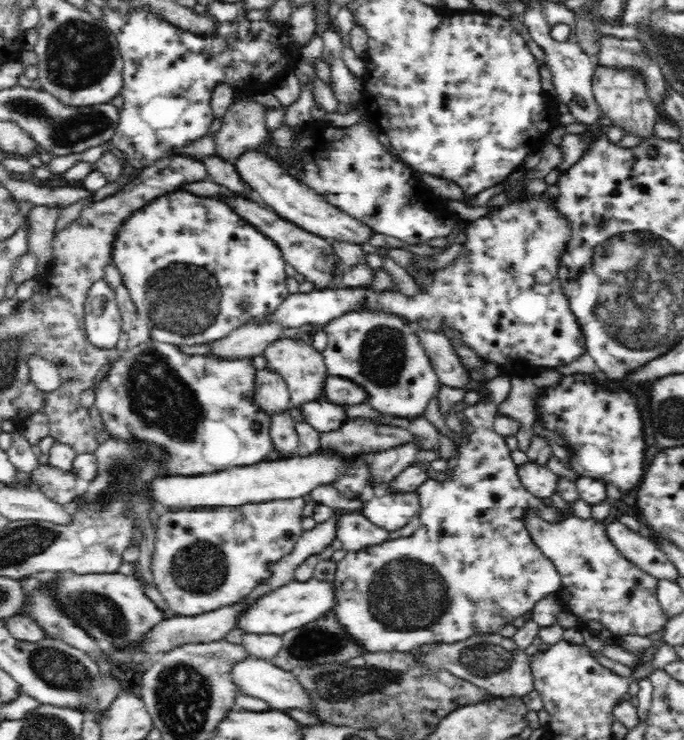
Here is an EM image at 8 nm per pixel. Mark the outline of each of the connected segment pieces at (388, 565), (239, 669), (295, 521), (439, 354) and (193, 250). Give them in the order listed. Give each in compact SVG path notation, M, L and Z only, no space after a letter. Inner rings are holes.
M501 373L500 376L493 378L488 382L488 400L481 404L469 405L464 408L464 416L467 418L468 425L465 426L459 421L456 415L456 410L450 408L444 415L447 426L455 433L463 435L463 440L457 446L458 462L452 474L436 484L434 480L426 480L417 488L418 496L420 497L420 512L418 514L421 521L421 526L414 530L413 534L408 537L394 538L394 540L386 539L379 543L370 543L357 551L348 551L346 556L336 563L336 572L334 580L331 580L333 586L333 605L329 608L329 614L335 618L337 624L342 627L342 631L356 643L356 647L364 649L367 652L409 652L410 649L416 649L422 644L436 644L436 642L444 642L445 644L454 644L460 640L466 640L474 634L492 634L505 625L511 624L518 616L523 616L526 612L530 612L534 605L549 595L559 594L561 586L560 575L557 573L556 567L552 564L549 558L546 558L541 550L534 544L534 541L529 536L529 532L525 529L524 523L521 520L523 510L526 507L538 507L540 515L544 519L555 523L562 518L561 511L554 508L550 502L542 497L537 497L529 493L521 483L517 473L517 465L511 458L511 450L506 444L505 438L500 437L494 430L494 419L497 415L497 406L507 398L510 390L510 381L508 373Z
M246 656L244 660L238 660L232 670L230 670L232 682L237 686L239 694L247 695L262 699L270 705L270 709L281 711L290 710L290 708L300 708L305 712L311 713L310 701L304 693L301 684L294 678L292 672L284 671L275 665L272 665L269 660L254 658L254 656Z
M304 497L273 498L232 506L180 507L158 518L151 559L153 583L168 601L168 607L182 616L194 616L245 600L256 588L272 578L272 566L288 556L300 540Z
M435 328L418 330L418 335L420 335L420 341L426 349L426 355L430 357L430 361L438 373L440 382L450 388L468 391L470 377L447 336Z
M181 188L174 192L168 192L158 198L152 199L148 204L141 206L126 222L122 222L122 228L118 228L115 237L111 242L111 262L122 274L124 289L128 289L133 306L137 310L137 315L142 322L146 322L150 332L150 340L168 344L208 344L213 340L224 338L230 334L232 329L246 324L253 316L265 315L272 312L284 301L290 292L287 290L286 259L282 255L282 250L274 239L268 237L257 229L256 226L249 224L242 219L233 209L220 201L218 198L200 198L190 192L185 192Z

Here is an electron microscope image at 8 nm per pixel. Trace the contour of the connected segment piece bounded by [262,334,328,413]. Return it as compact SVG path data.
M276 337L263 350L262 356L266 360L266 368L270 372L275 372L281 377L287 386L289 397L291 398L291 409L299 410L299 406L305 402L320 398L323 396L323 382L326 378L324 359L321 352L317 351L302 338L284 338Z

